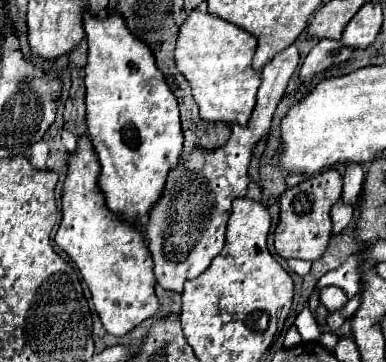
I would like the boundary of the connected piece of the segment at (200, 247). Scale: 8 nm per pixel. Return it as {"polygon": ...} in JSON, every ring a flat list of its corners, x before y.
{"polygon":[[293,44,279,52,261,70,263,82,259,86,257,106,249,124,235,124,231,138,223,146,219,146,219,150,195,150,187,158,181,156,175,170,169,170,163,194,159,196,159,202,155,204,155,210,151,210,147,220,147,240,155,260,155,276,159,286,181,294,183,284,203,274,213,258,223,250,231,202,247,194,247,168,251,162,253,146,269,132,273,112,283,98,287,82,297,66,299,52]]}

